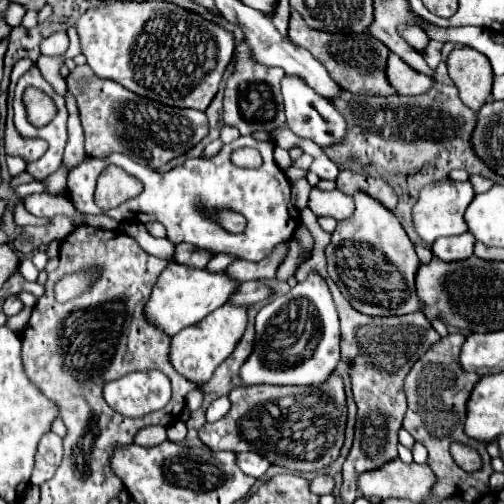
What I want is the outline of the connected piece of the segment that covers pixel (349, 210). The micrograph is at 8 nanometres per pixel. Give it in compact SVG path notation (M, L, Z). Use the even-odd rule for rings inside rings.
M314 187L310 191L308 207L316 217L334 217L336 221L342 221L354 213L354 199L338 189L322 191Z

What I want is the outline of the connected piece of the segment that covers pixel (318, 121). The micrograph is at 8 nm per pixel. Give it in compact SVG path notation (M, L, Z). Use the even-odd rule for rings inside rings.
M284 75L282 79L282 97L286 107L286 125L300 137L308 137L316 141L320 147L330 147L344 143L346 139L346 119L338 113L338 109L328 103L322 95L318 95L304 79L296 75Z

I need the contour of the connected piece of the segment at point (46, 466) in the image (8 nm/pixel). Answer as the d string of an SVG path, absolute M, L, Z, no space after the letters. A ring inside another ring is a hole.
M56 433L44 435L44 439L40 439L40 447L36 453L36 467L30 479L32 485L42 485L48 479L52 479L58 465L62 463L62 455L64 455L62 439Z

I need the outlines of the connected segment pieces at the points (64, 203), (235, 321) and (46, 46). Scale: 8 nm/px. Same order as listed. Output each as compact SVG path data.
M30 195L24 199L24 207L34 217L54 217L54 215L66 215L75 225L83 223L82 214L70 203L70 199L60 195Z
M226 303L224 307L220 307L220 311L212 311L208 319L196 323L196 327L186 327L184 331L172 337L172 351L170 351L172 365L180 375L196 383L198 389L202 389L210 381L214 369L234 351L234 347L238 345L238 341L246 331L246 325L248 325L248 307Z
M58 31L58 33L46 37L40 43L42 55L64 55L66 49L68 49L68 35L66 35L66 31Z

